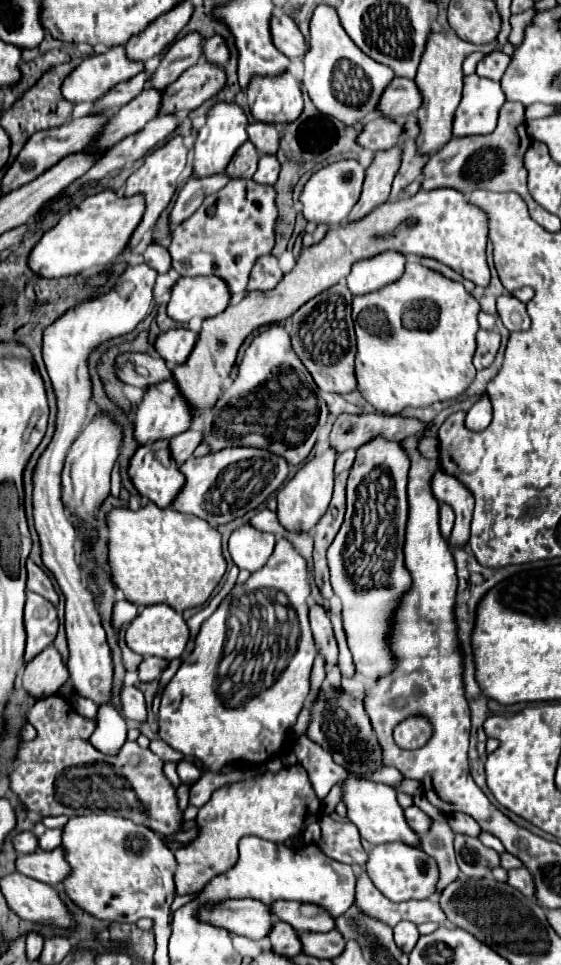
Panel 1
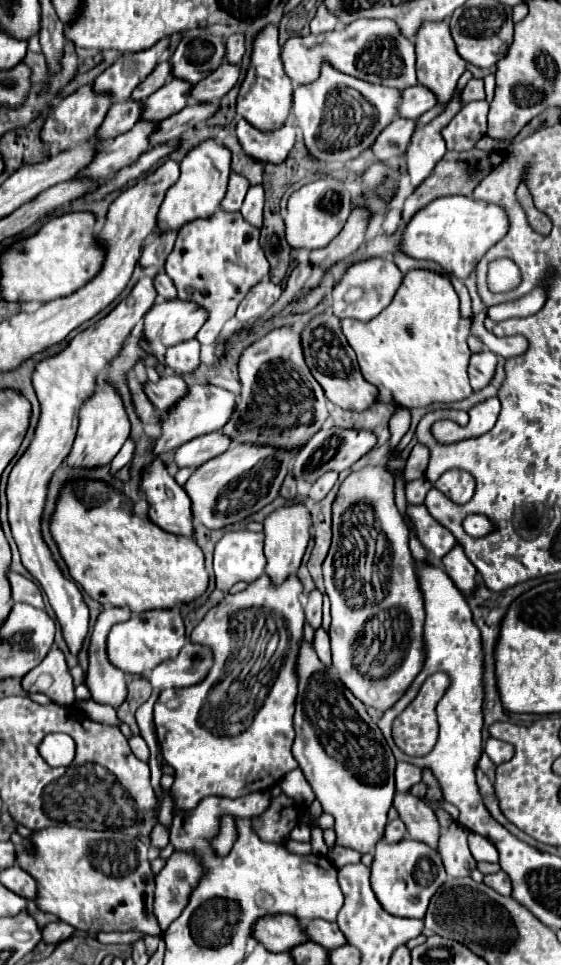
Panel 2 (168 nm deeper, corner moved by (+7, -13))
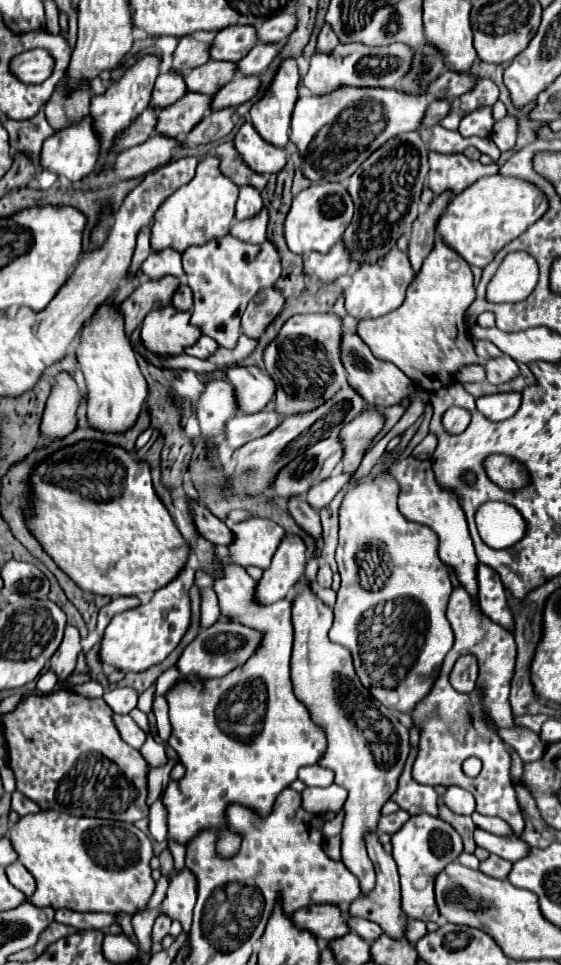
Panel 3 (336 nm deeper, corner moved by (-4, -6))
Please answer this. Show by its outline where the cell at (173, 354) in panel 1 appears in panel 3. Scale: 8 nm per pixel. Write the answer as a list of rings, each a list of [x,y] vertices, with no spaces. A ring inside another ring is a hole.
[[[202,335],[200,341],[196,341],[196,345],[192,345],[192,349],[188,349],[188,355],[198,357],[198,359],[206,359],[206,357],[214,355],[216,349],[218,349],[216,341],[212,341],[212,337],[208,337],[208,335]]]

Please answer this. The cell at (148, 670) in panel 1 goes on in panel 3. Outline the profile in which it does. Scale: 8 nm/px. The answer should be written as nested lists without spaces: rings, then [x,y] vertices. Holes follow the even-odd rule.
[[[218,619],[212,627],[204,629],[198,633],[198,637],[184,649],[182,657],[178,659],[176,667],[180,671],[180,675],[190,675],[196,673],[202,679],[214,679],[214,677],[224,677],[226,673],[230,673],[232,669],[236,669],[238,665],[244,665],[262,645],[262,633],[246,627],[246,625],[238,625],[232,621],[224,621]]]

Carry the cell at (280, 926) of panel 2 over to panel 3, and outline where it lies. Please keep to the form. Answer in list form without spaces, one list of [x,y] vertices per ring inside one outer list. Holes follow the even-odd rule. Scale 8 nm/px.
[[[322,903],[322,905],[310,905],[304,909],[298,909],[292,919],[302,929],[312,929],[318,939],[338,939],[350,933],[348,927],[348,913],[342,913],[340,905]]]

